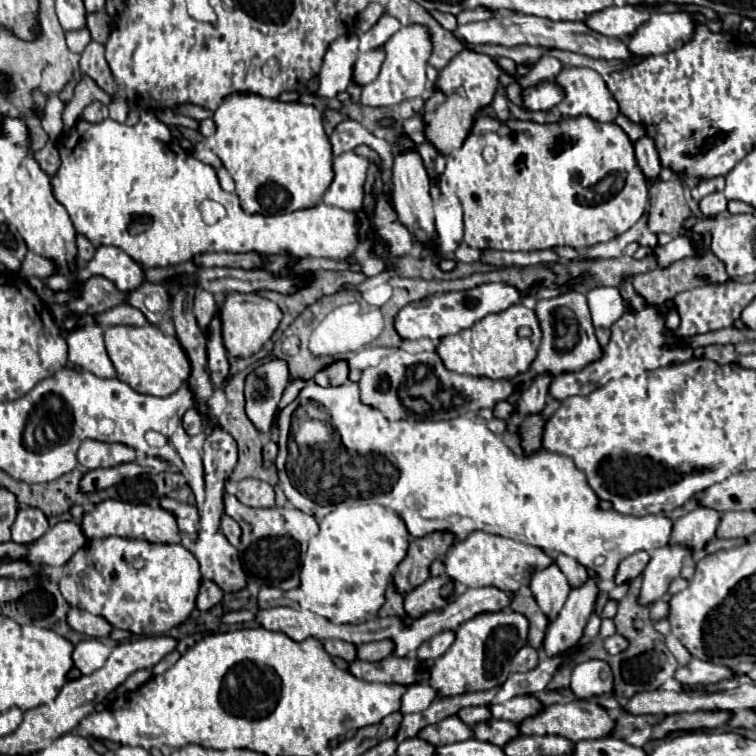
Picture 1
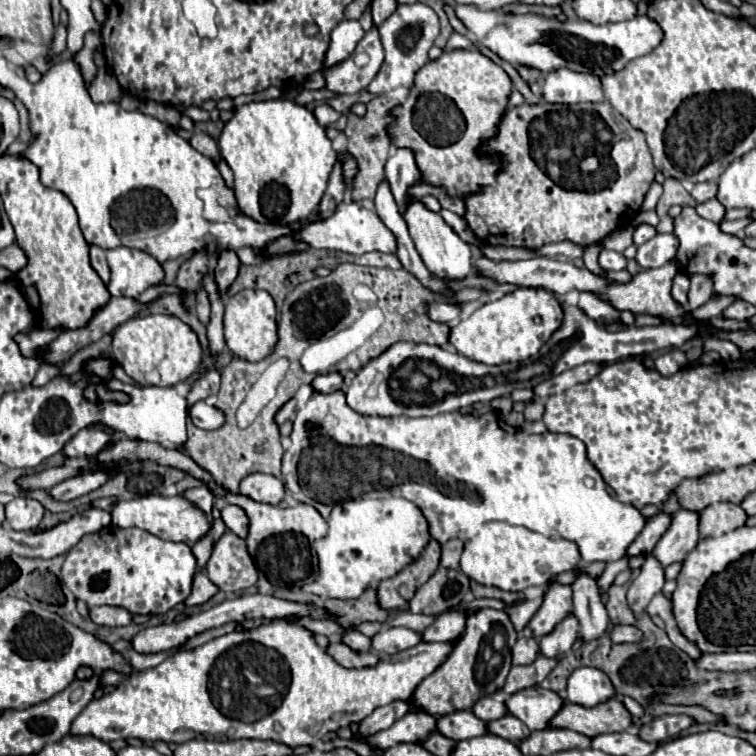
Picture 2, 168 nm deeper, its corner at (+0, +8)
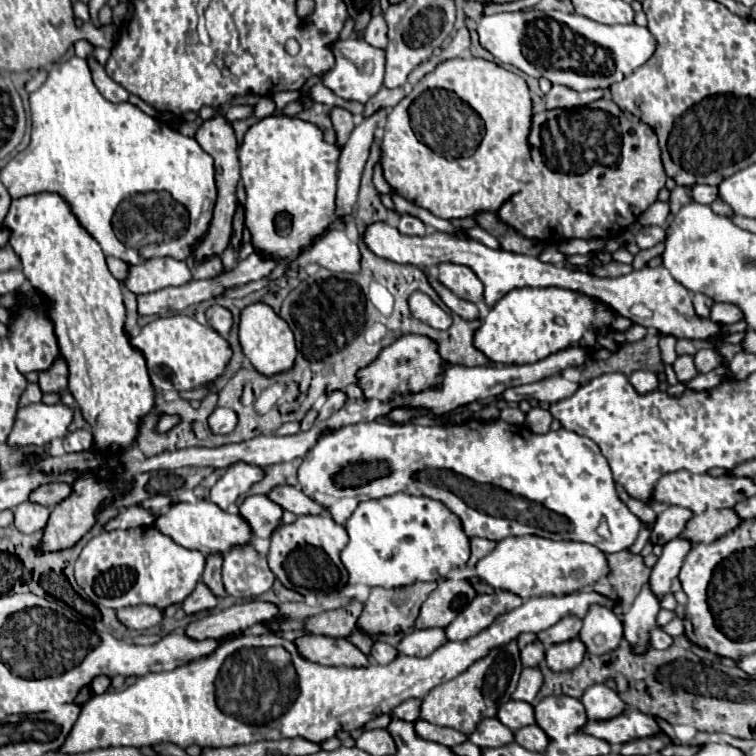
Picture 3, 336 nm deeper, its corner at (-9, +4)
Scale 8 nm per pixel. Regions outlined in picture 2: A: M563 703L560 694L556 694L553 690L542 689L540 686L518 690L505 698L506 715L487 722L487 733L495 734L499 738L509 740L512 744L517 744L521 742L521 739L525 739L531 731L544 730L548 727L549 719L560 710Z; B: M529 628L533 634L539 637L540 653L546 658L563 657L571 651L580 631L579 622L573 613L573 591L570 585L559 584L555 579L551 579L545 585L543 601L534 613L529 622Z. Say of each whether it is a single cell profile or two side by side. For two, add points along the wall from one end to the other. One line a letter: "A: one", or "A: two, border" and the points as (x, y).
A: two, border (507, 713), (515, 715), (531, 730)
B: two, border (572, 611), (547, 634), (539, 637)

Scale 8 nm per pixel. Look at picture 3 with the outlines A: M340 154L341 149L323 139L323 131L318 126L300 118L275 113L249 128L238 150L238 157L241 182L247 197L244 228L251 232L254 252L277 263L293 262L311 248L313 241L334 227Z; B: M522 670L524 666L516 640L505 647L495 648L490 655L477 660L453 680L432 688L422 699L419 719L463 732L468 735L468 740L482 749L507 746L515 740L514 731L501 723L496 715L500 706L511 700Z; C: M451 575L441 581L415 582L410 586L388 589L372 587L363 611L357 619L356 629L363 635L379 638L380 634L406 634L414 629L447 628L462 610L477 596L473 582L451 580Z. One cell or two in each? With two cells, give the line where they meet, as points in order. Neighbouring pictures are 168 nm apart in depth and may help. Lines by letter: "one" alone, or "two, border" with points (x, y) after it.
A: one
B: two, border (495, 717), (484, 716), (476, 727), (467, 734)
C: two, border (438, 581), (422, 602), (413, 627)

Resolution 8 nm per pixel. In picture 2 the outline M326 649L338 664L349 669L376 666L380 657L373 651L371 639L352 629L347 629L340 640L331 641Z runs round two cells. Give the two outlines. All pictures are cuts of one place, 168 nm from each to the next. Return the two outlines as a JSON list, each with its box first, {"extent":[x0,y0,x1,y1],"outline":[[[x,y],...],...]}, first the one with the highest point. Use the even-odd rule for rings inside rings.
[{"extent":[340,629,373,652],"outline":[[[347,629],[340,639],[346,646],[356,652],[370,652],[373,651],[371,639],[357,632],[356,630]]]},{"extent":[326,640,380,669],"outline":[[[340,640],[331,641],[326,649],[328,654],[331,654],[332,658],[334,658],[338,664],[349,669],[376,666],[380,657],[380,654],[375,653],[375,651],[356,652],[355,650],[351,650],[349,646],[346,646]]]}]

